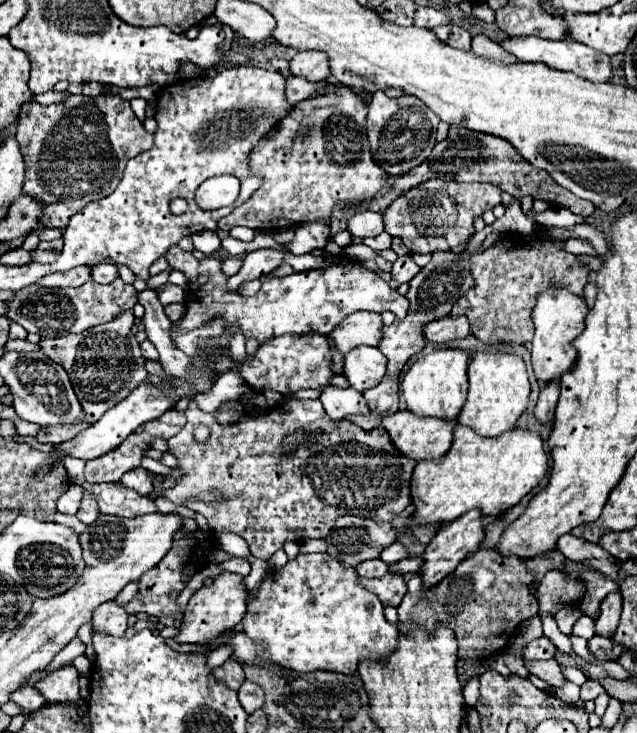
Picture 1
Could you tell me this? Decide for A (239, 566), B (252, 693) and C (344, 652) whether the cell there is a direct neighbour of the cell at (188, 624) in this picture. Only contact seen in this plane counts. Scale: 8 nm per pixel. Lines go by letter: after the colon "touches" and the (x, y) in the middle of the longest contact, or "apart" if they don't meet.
A: touches (235, 572)
B: apart
C: touches (246, 608)

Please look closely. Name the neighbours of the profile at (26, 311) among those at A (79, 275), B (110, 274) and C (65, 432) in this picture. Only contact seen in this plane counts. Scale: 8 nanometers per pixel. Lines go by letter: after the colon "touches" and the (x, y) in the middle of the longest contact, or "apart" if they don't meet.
A: touches (62, 287)
B: touches (104, 283)
C: touches (87, 327)

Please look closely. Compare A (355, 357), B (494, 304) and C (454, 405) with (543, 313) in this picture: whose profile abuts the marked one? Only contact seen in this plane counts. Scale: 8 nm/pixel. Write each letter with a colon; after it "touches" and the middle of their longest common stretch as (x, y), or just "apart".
A: apart
B: touches (535, 303)
C: apart

